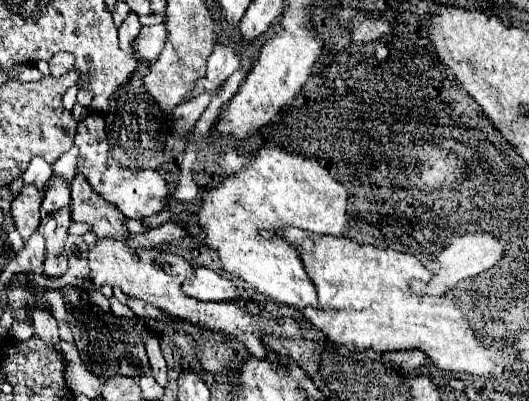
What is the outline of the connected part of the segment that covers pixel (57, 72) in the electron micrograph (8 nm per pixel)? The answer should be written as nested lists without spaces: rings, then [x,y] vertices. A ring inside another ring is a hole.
[[[56,54],[54,58],[48,60],[52,76],[62,76],[66,70],[74,66],[74,56],[72,54]]]

